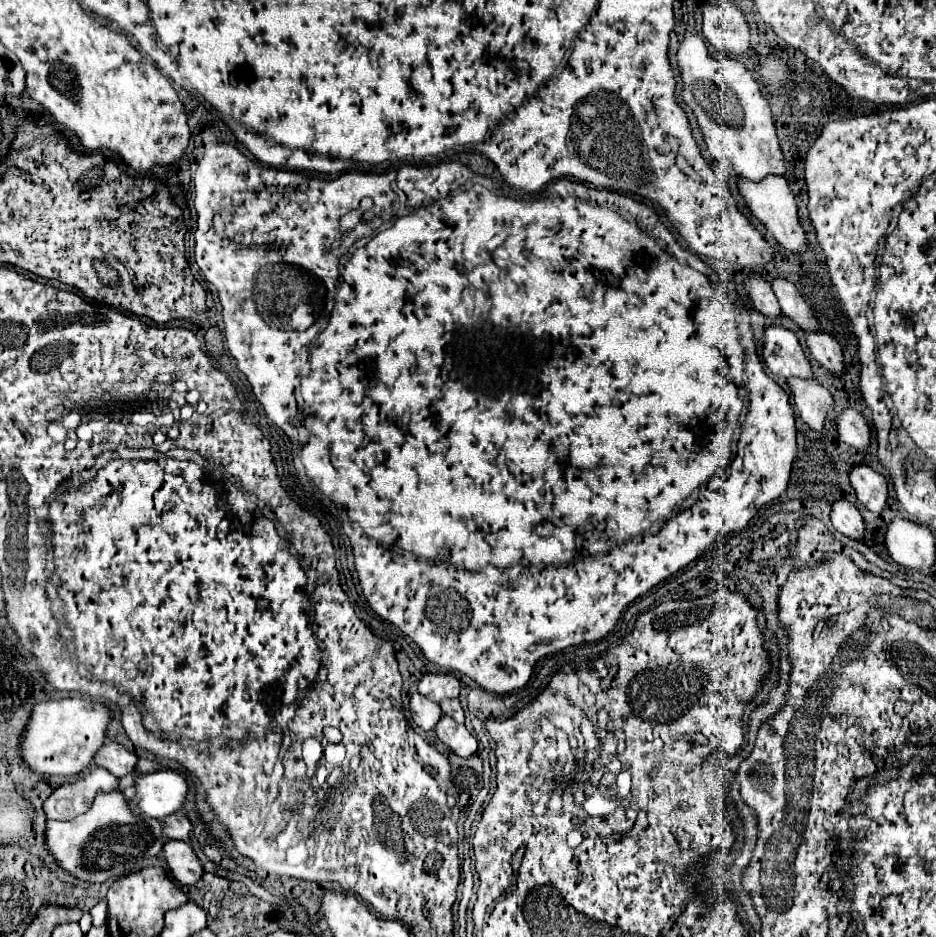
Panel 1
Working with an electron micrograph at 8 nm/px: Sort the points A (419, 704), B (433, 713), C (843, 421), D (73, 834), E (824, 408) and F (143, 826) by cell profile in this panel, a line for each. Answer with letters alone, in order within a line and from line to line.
A B
C
D F
E

